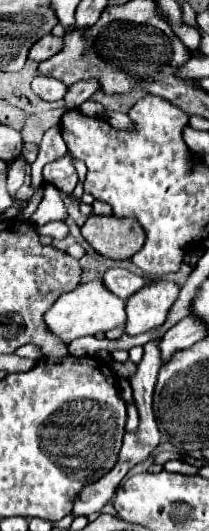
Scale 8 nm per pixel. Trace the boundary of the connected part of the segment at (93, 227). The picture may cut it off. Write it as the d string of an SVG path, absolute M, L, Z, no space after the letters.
M90 216L82 226L82 236L90 246L112 260L132 258L144 246L144 228L136 218Z

